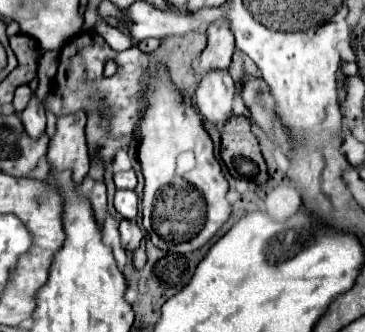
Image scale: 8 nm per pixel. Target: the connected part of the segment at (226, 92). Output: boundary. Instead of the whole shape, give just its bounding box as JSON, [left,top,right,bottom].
[196,70,234,130]

